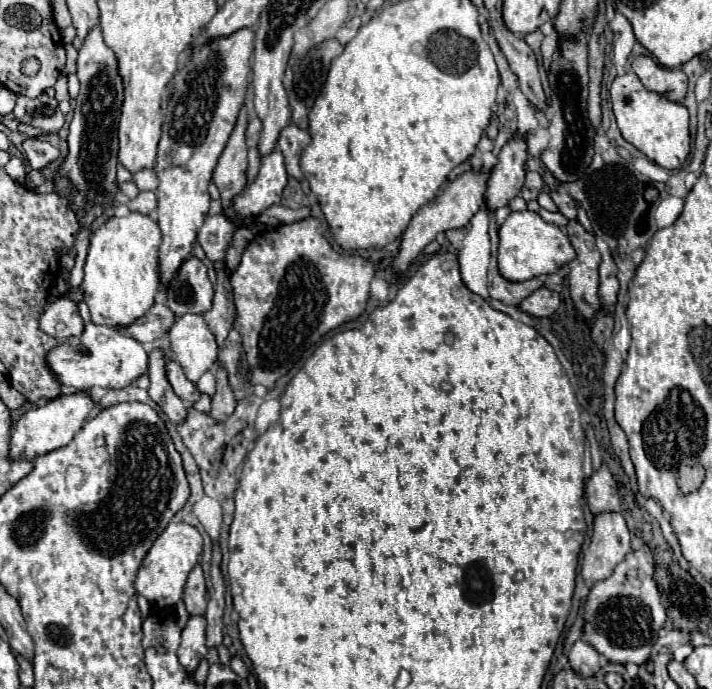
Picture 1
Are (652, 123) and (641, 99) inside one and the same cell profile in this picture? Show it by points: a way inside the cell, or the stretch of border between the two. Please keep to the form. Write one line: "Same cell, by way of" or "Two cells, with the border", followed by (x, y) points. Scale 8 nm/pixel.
Same cell, by way of (644, 111)

